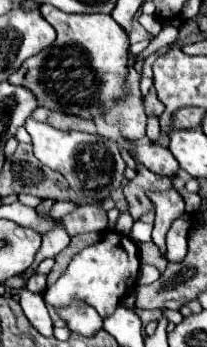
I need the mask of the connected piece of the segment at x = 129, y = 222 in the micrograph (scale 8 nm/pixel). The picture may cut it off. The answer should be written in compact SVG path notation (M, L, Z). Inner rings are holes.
M124 210L124 212L122 212L122 214L120 214L118 217L114 229L121 234L128 235L132 229L133 224L134 220L131 217L130 212L128 212L128 210Z

